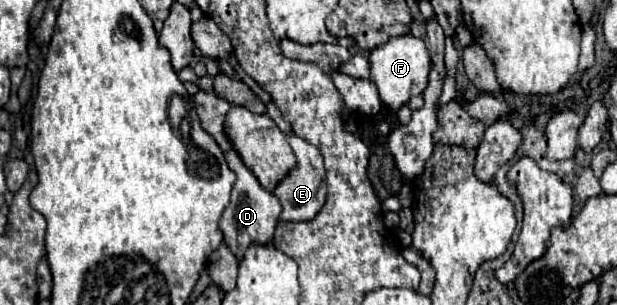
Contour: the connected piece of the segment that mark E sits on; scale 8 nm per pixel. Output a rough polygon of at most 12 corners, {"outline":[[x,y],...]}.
{"outline":[[285,133],[297,165],[275,187],[283,221],[311,221],[327,197],[315,145]]}

